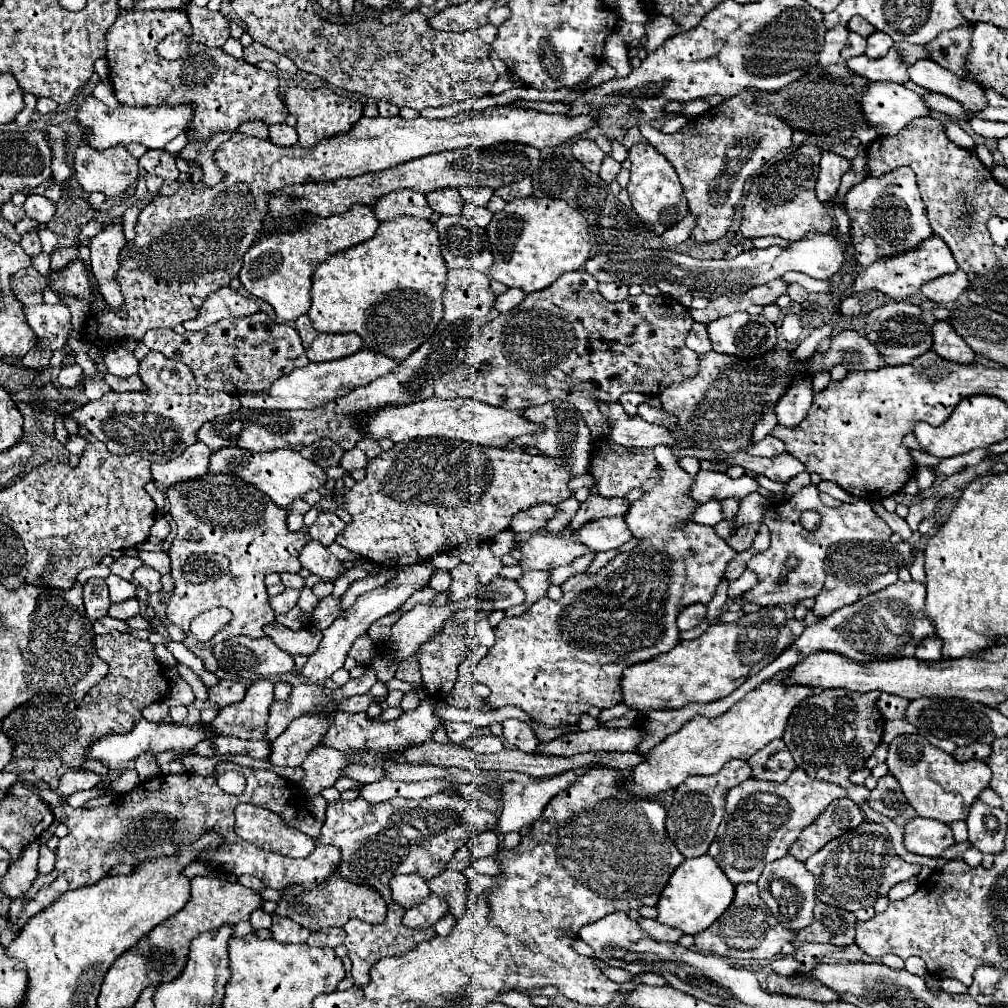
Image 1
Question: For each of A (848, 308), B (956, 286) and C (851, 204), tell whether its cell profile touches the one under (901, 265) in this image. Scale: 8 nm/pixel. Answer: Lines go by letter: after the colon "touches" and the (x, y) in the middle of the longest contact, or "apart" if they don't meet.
A: touches (848, 295)
B: touches (937, 277)
C: touches (895, 254)

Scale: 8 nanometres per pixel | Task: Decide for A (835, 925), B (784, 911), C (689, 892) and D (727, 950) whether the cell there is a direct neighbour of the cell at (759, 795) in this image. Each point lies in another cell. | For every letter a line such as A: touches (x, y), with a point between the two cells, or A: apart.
A: apart
B: touches (768, 864)
C: touches (720, 869)
D: touches (746, 881)

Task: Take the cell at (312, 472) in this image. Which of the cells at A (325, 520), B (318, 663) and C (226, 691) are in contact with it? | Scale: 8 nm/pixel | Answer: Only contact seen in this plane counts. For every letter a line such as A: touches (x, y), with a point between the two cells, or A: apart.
A: apart
B: apart
C: apart

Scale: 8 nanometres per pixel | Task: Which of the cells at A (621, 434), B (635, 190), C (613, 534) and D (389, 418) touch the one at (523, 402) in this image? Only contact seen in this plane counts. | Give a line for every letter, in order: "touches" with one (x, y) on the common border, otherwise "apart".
A: touches (603, 413)
B: apart
C: apart
D: touches (477, 400)

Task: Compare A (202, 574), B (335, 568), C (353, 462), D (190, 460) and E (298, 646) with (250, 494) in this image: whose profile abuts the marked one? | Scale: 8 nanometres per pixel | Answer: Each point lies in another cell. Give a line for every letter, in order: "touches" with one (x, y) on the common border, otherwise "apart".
A: touches (209, 580)
B: touches (300, 552)
C: apart
D: touches (186, 480)
E: touches (267, 625)

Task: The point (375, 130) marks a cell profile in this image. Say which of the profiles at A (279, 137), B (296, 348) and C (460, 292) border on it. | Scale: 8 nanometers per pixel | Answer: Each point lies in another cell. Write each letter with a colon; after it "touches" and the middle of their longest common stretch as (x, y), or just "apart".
A: touches (280, 145)
B: touches (154, 328)
C: apart

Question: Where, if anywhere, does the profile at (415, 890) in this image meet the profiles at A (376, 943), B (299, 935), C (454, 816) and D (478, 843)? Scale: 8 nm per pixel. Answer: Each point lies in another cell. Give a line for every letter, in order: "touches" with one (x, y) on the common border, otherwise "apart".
A: touches (400, 905)
B: apart
C: touches (402, 873)
D: apart

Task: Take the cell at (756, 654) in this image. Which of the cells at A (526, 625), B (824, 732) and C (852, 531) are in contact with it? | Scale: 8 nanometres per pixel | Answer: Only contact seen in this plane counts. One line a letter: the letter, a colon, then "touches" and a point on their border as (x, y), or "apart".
A: touches (637, 663)
B: apart
C: touches (770, 605)

